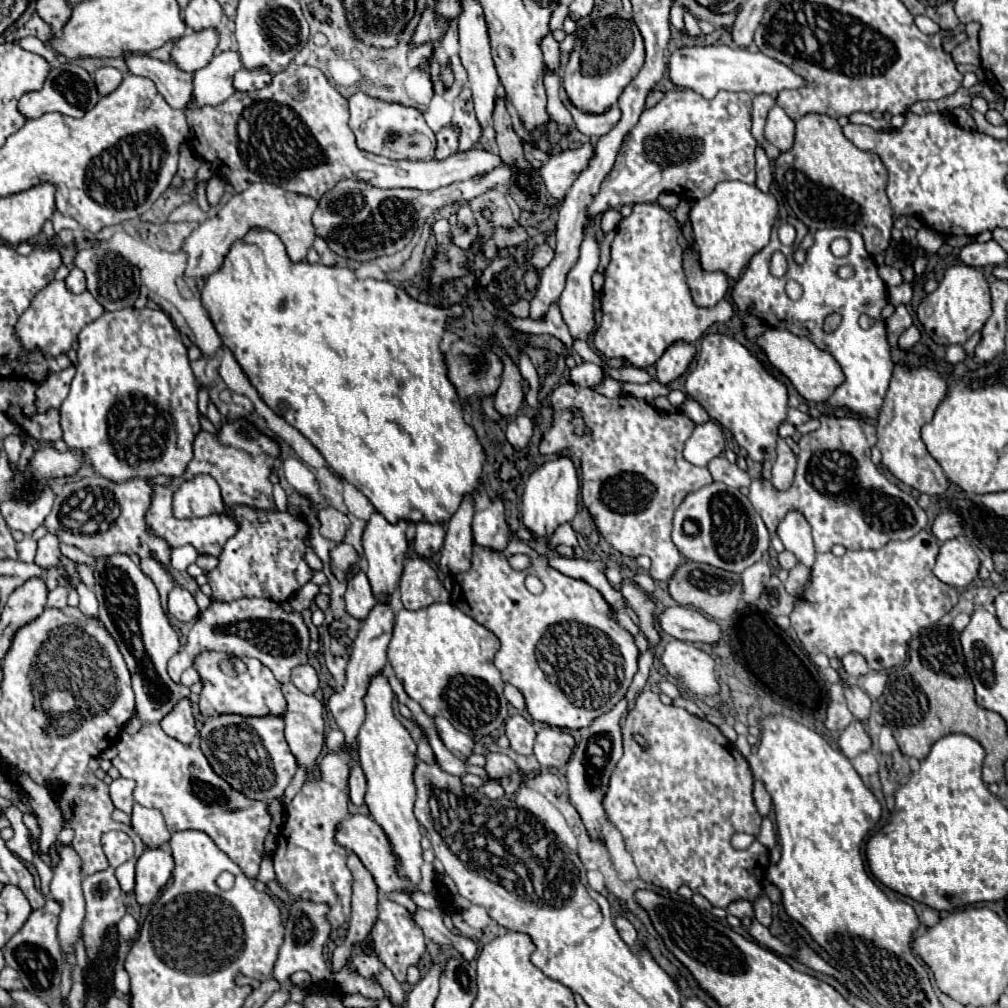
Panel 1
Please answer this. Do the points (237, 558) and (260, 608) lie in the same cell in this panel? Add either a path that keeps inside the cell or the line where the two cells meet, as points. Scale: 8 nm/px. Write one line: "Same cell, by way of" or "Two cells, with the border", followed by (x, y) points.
Two cells, with the border (212, 601), (232, 602), (233, 600), (238, 600), (239, 598), (257, 597), (266, 598), (267, 600), (272, 600), (273, 602), (278, 603)

